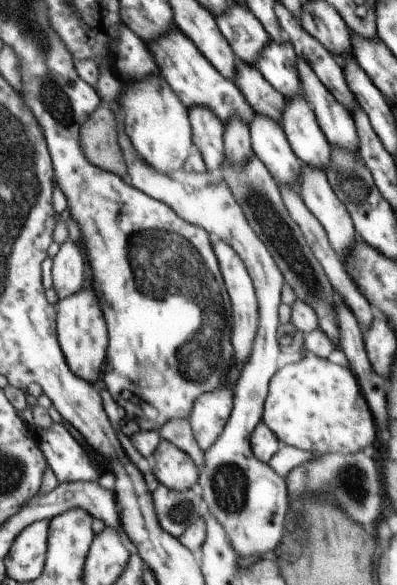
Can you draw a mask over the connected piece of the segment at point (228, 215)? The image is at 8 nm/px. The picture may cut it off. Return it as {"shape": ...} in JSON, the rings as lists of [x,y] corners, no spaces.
{"shape":[[[117,101],[112,102],[109,107],[116,115],[118,142],[127,166],[127,182],[152,199],[160,200],[171,207],[183,220],[203,227],[208,233],[215,233],[216,237],[229,244],[243,260],[254,283],[259,306],[259,325],[253,340],[253,350],[241,370],[239,379],[232,387],[231,410],[225,426],[216,441],[203,451],[198,483],[207,509],[220,527],[223,527],[227,540],[237,556],[258,555],[264,558],[268,556],[268,551],[272,551],[280,543],[284,533],[282,529],[288,508],[287,486],[286,480],[272,471],[267,463],[256,459],[250,437],[255,427],[262,422],[267,387],[278,370],[276,357],[280,350],[275,337],[276,327],[279,325],[277,309],[280,305],[282,274],[263,241],[248,225],[241,207],[232,197],[219,171],[198,173],[187,172],[182,168],[171,172],[155,170],[149,163],[142,161],[123,131]]]}

